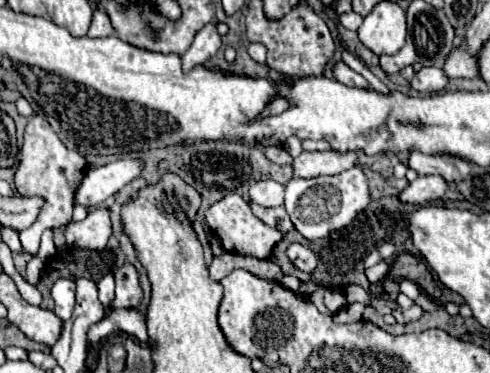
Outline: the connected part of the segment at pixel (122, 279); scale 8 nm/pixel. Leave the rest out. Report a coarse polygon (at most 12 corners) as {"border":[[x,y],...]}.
{"border":[[132,264],[114,270],[116,298],[112,308],[142,302],[138,270]]}

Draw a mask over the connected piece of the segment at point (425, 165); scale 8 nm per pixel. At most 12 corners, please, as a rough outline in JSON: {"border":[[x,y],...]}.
{"border":[[412,150],[408,166],[418,174],[440,174],[454,184],[472,164],[454,154]]}

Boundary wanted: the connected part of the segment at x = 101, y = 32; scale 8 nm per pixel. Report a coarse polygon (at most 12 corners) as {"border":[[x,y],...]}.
{"border":[[96,8],[88,36],[112,36],[108,14]]}

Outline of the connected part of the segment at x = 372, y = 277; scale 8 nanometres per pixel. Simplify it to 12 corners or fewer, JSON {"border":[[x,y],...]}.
{"border":[[386,262],[372,266],[366,270],[366,276],[372,284],[380,282],[386,276]]}

